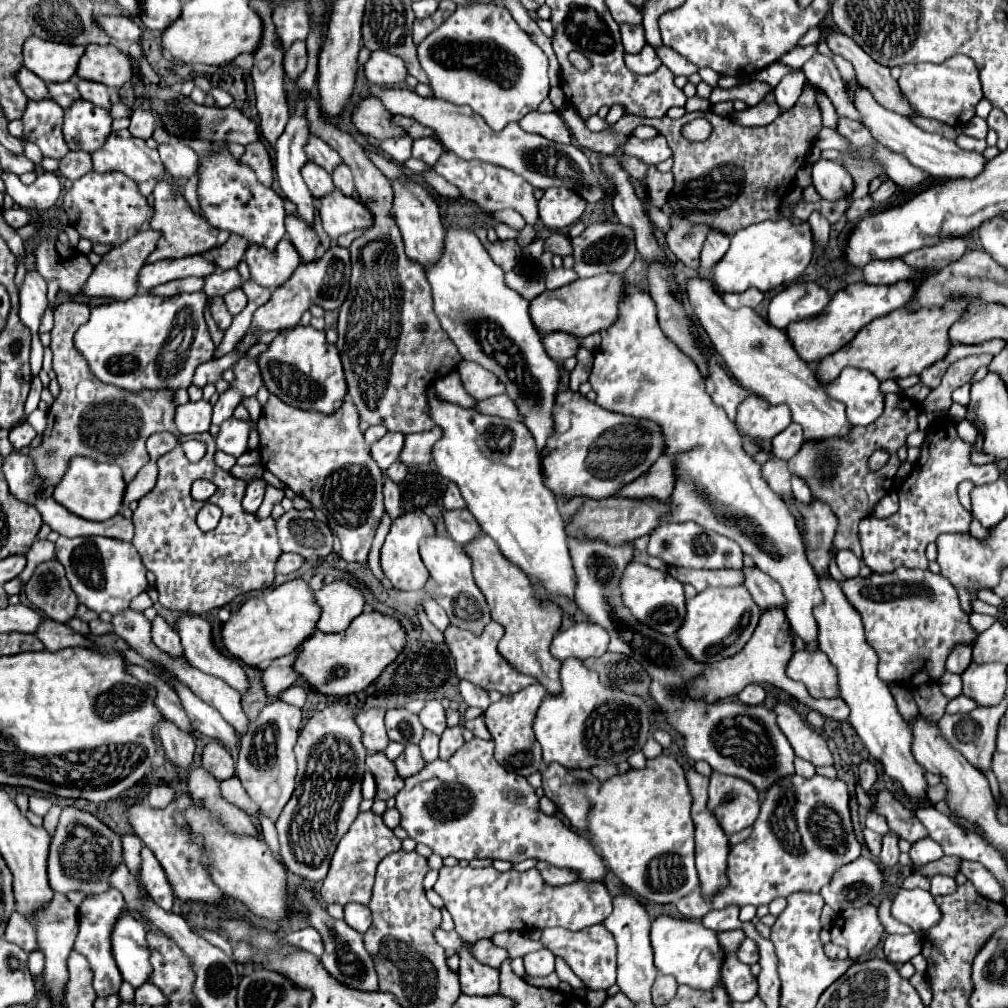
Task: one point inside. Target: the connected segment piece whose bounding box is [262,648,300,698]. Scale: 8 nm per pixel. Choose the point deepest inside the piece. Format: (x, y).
(281, 674)

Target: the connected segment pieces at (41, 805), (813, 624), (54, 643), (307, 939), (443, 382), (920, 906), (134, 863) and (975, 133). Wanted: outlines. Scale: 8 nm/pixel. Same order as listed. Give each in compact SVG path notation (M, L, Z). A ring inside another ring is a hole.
M36 794L30 796L30 810L32 810L34 814L44 816L44 814L48 812L50 806L52 806L52 802L50 802L48 798L44 798L44 796L36 796Z
M626 282L626 298L622 302L618 322L602 330L602 344L594 354L594 366L592 366L588 382L592 384L592 390L598 394L596 398L598 406L610 412L642 416L642 418L660 422L666 444L668 444L666 454L676 454L676 460L678 460L676 462L676 468L678 468L676 488L668 500L674 506L674 512L664 516L662 522L694 520L708 530L714 530L722 536L736 540L742 546L742 550L752 556L754 564L782 586L784 596L786 596L784 612L790 620L792 630L804 640L804 646L808 652L816 652L818 650L818 622L812 610L820 606L820 602L824 602L824 594L820 590L820 580L806 558L804 544L794 524L794 518L786 510L784 502L776 498L776 494L768 488L766 480L760 476L760 464L756 464L744 452L742 438L736 426L726 418L726 412L720 406L716 406L712 398L706 394L704 380L696 362L688 354L678 350L678 346L674 346L674 342L670 342L666 334L662 332L662 328L658 326L656 306L650 294L642 292L634 284Z
M44 618L40 622L34 636L50 652L58 652L58 650L64 650L64 648L70 648L70 646L90 646L88 638L74 632L68 624L60 624L60 622L54 622L50 618Z
M304 928L304 930L298 930L298 932L290 932L288 936L284 936L282 940L286 946L296 946L296 948L302 948L306 952L312 952L316 956L322 954L322 940L320 940L320 934L314 932L312 928Z
M456 370L442 376L440 380L436 380L434 390L436 390L436 396L440 398L440 402L458 404L458 406L464 406L464 408L472 408L476 404L474 398L466 396L466 390L462 388L462 382L460 382L460 374Z
M900 888L898 894L894 896L892 916L898 922L908 924L914 932L924 934L924 930L928 930L930 926L934 926L934 922L938 922L940 910L934 902L934 896L928 890Z
M122 836L122 848L124 848L124 864L136 876L138 874L138 868L140 868L142 840L136 838L136 836Z
M974 116L966 126L962 126L962 132L972 136L972 138L986 138L986 132L988 132L988 124L986 120Z

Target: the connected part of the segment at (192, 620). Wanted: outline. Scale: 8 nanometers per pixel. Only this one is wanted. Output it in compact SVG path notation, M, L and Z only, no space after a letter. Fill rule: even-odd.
M182 616L176 622L176 630L182 638L184 656L194 668L224 680L240 694L248 692L250 680L242 664L218 650L212 640L212 626L208 620L200 616Z

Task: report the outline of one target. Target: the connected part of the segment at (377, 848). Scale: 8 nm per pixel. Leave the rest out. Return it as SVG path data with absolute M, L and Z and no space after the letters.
M362 812L358 818L352 822L350 830L346 836L338 842L338 848L332 856L330 870L324 878L322 884L322 898L326 902L336 902L336 904L346 904L346 902L358 902L358 904L368 904L370 894L372 894L372 884L374 884L374 874L378 862L392 854L398 852L402 842L392 834L392 830L382 822L380 816L374 816L372 812Z

